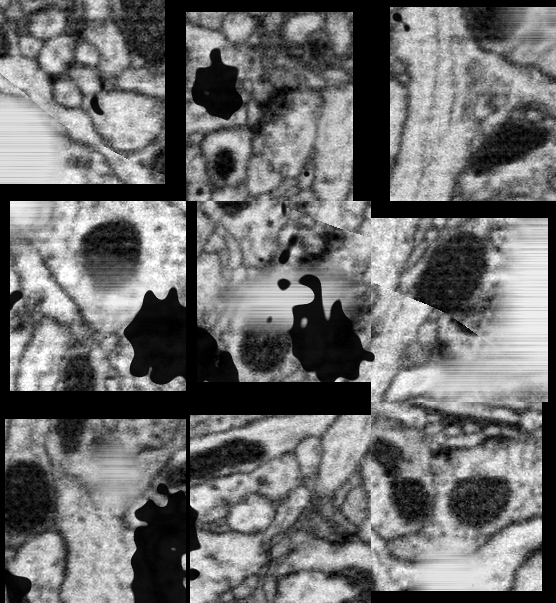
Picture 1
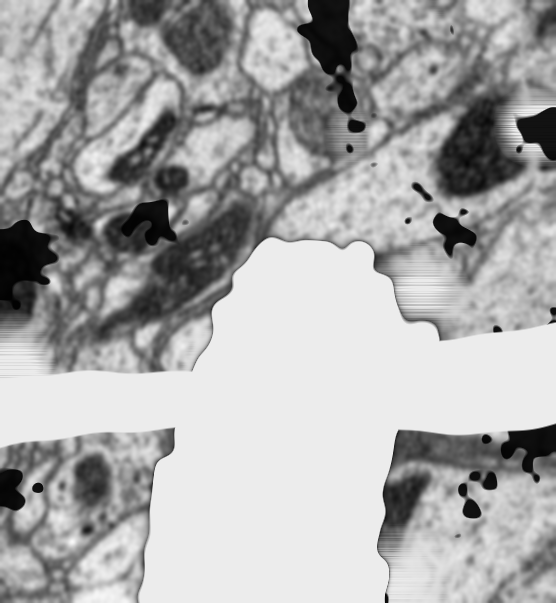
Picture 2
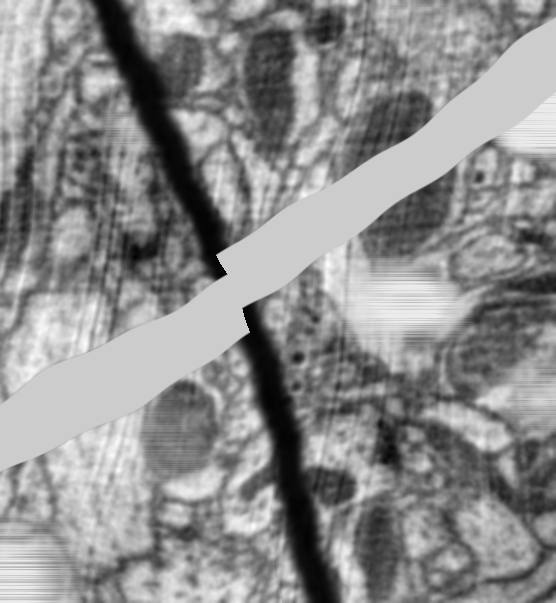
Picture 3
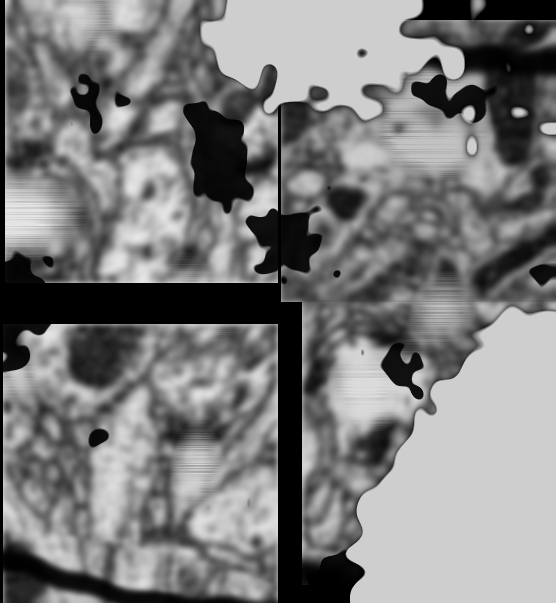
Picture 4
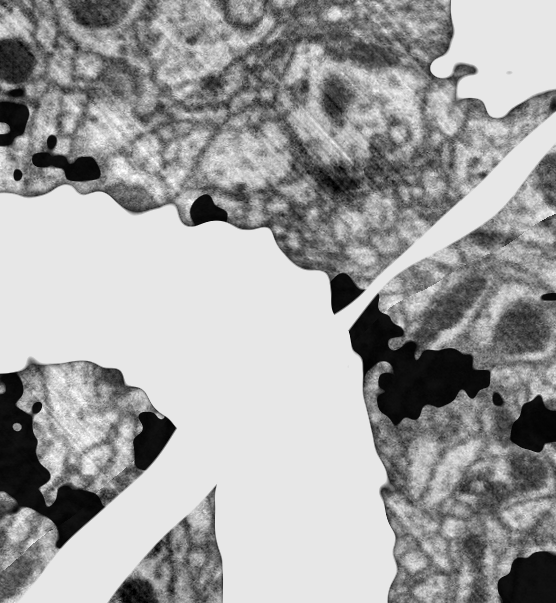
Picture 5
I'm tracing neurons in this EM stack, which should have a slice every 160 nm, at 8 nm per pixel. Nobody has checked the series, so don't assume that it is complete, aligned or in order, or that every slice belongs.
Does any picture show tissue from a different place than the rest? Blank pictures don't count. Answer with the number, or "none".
2

